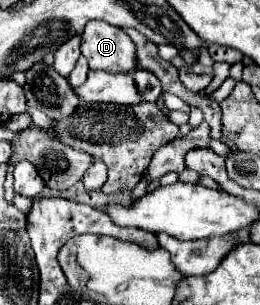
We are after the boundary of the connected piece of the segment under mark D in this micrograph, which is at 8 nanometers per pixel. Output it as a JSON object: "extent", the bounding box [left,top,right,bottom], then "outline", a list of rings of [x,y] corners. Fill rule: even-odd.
{"extent":[81,23,139,73],"outline":[[[87,23],[81,35],[81,53],[93,71],[135,73],[139,69],[135,43],[123,29],[109,23]]]}

